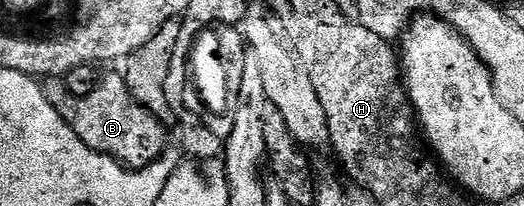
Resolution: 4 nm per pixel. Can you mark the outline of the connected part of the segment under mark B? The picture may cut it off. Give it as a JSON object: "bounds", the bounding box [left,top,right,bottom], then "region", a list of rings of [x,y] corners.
{"bounds":[43,73,167,170],"region":[[[106,73],[95,92],[91,92],[91,96],[71,96],[60,78],[44,79],[43,89],[47,104],[51,104],[55,112],[59,112],[71,132],[75,132],[75,136],[79,136],[79,140],[83,140],[87,148],[115,159],[128,169],[138,170],[149,166],[150,163],[156,162],[167,148],[166,123],[134,100],[120,73]]]}

